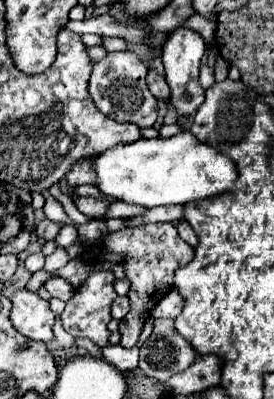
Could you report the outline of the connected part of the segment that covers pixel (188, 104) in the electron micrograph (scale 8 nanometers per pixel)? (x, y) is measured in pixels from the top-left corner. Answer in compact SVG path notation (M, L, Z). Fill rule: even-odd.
M185 26L171 32L169 38L163 44L161 60L165 64L165 76L167 76L167 84L171 88L169 102L177 108L179 116L193 114L199 108L199 104L203 102L203 98L205 98L205 94L203 94L203 90L199 86L199 64L201 64L201 58L205 56L205 50L207 50L207 46L205 46L203 36L197 30L185 28Z

